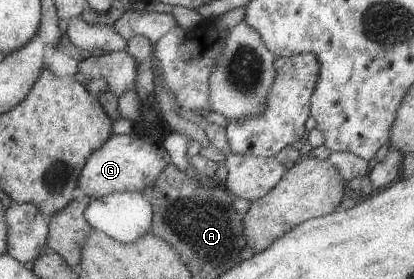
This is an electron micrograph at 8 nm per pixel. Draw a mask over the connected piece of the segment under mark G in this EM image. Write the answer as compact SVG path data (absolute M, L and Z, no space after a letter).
M135 133L111 134L100 148L92 151L85 160L77 178L77 193L83 193L92 200L113 192L139 192L151 186L160 171L170 163L170 157L160 142Z

